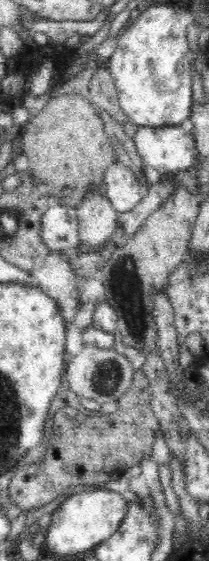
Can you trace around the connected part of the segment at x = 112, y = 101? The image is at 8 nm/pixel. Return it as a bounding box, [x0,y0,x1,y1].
[88,63,129,123]

